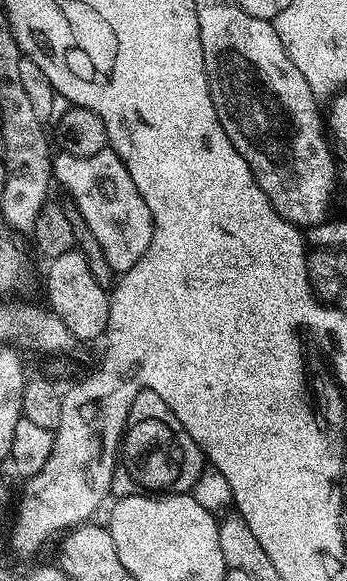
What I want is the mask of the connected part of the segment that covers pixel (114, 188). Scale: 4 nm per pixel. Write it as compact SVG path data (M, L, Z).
M105 150L90 158L71 156L61 151L54 160L54 180L68 191L70 199L76 203L80 216L86 227L92 231L94 239L100 243L100 252L104 260L116 271L123 274L133 268L146 254L152 241L154 226L150 206L138 194L138 186L134 186L134 178L126 170L126 166L116 157L115 152Z

